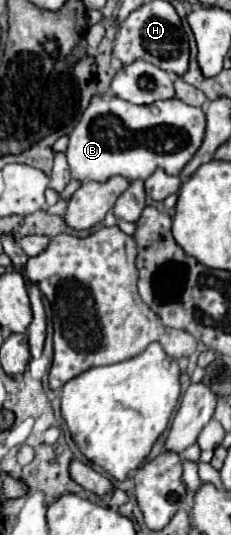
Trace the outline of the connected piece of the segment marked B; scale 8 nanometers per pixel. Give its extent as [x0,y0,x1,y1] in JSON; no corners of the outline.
[67,96,205,182]

